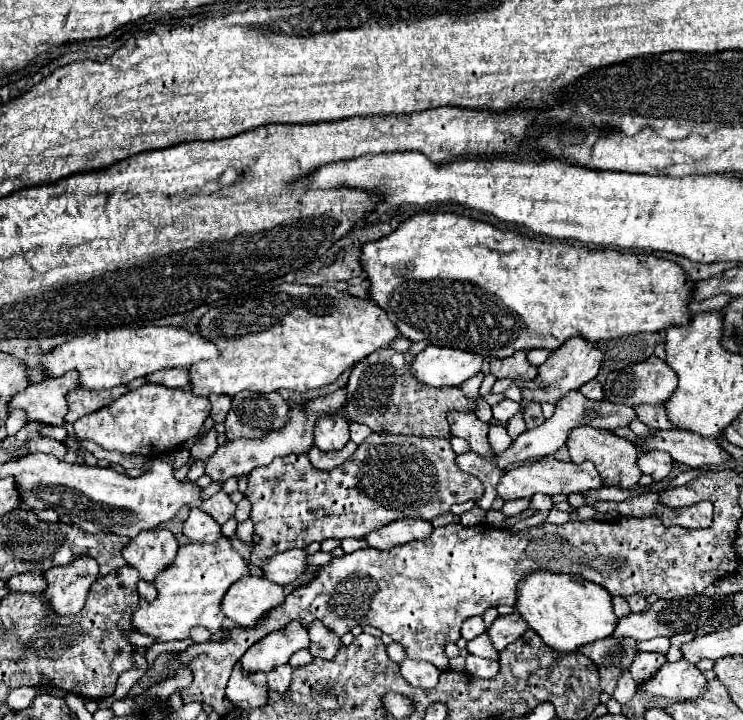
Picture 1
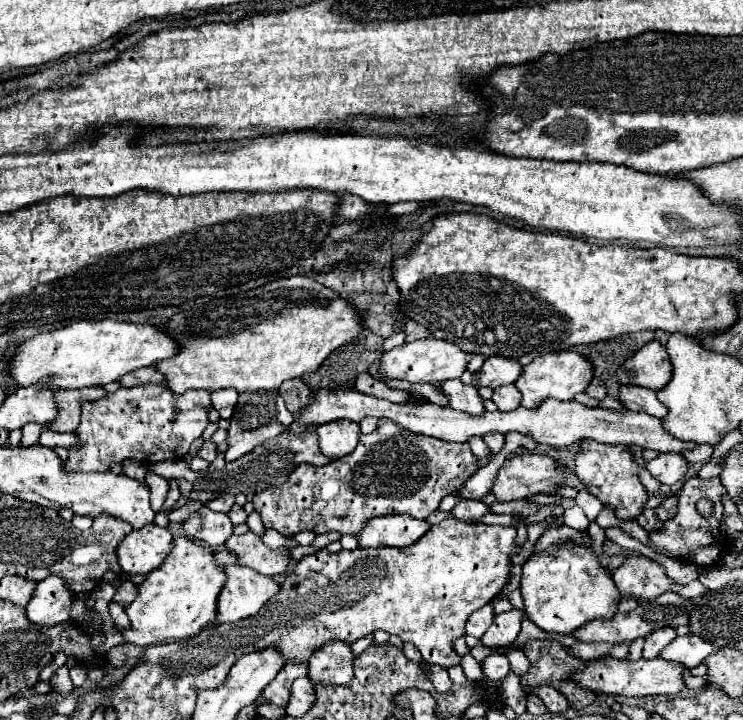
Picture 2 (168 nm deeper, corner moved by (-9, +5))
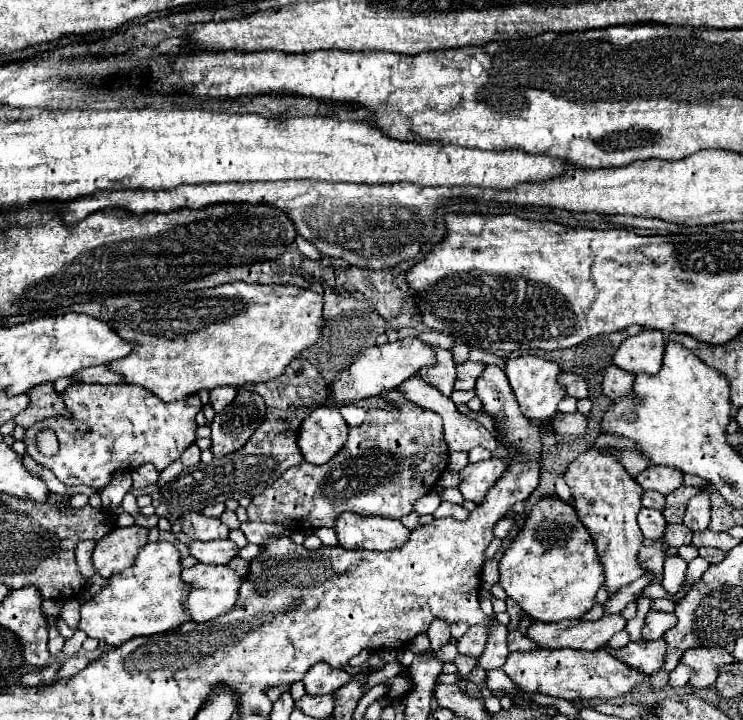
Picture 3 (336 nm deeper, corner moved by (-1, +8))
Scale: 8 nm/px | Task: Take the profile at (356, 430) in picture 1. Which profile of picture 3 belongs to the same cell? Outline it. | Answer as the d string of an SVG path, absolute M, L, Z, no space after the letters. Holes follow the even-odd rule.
M342 407L340 413L350 427L358 427L366 419L366 411L360 407Z

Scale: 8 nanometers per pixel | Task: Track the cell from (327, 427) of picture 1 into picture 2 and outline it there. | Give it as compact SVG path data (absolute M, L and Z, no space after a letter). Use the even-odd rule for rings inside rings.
M338 420L328 422L316 428L320 450L326 458L338 460L346 454L350 454L360 438L360 426L352 420Z

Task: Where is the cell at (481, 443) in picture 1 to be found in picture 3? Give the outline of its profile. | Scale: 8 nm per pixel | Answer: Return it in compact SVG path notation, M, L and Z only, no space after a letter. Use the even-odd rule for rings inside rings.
M434 347L436 357L438 357L438 365L436 367L428 367L420 371L420 377L430 383L432 387L436 387L440 393L444 393L446 397L452 395L454 391L454 379L456 379L456 363L452 361L452 353Z

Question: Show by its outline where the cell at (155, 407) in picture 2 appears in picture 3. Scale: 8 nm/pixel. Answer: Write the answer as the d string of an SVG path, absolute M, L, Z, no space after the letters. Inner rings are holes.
M78 383L70 385L62 395L70 417L46 419L32 425L26 433L24 443L28 445L28 455L36 463L50 469L66 485L88 485L102 491L108 485L112 473L118 469L130 471L138 465L152 463L162 471L196 441L194 417L202 405L198 395L188 395L186 399L178 399L174 403L162 403L144 387L134 387L128 383ZM44 429L52 429L58 437L60 451L54 457L46 457L38 451L36 435Z

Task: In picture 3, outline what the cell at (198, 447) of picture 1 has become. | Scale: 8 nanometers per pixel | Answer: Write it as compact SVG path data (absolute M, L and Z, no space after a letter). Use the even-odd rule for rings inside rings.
M194 443L192 447L188 447L184 453L182 453L182 457L180 457L180 461L182 461L182 465L184 467L194 467L196 463L200 463L200 449L198 449L198 445Z

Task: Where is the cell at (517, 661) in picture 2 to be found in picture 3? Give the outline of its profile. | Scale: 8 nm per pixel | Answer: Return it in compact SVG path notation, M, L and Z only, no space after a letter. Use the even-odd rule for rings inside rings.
M540 649L528 653L510 653L504 667L506 675L528 693L544 693L552 697L560 697L566 701L572 699L610 699L630 693L636 685L640 685L646 675L642 671L634 671L634 667L626 667L620 659L614 659L606 649L598 651L574 651L574 649Z

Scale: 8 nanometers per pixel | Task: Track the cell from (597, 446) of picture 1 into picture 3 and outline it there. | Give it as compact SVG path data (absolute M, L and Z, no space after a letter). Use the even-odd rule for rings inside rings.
M588 449L580 453L566 469L564 481L574 493L574 507L578 511L580 521L584 527L590 531L600 563L604 565L604 575L606 581L604 585L608 587L610 593L618 591L622 585L642 577L642 569L638 567L636 555L638 549L642 547L642 531L636 523L636 515L640 511L640 497L642 497L642 487L626 473L624 465L610 453L598 451L598 449Z

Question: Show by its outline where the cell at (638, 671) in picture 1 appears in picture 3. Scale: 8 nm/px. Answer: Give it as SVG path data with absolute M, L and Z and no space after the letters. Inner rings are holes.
M648 611L646 615L646 625L642 629L642 639L644 641L654 641L654 639L662 639L664 633L668 629L672 629L676 625L676 617L672 613L656 613L656 611Z

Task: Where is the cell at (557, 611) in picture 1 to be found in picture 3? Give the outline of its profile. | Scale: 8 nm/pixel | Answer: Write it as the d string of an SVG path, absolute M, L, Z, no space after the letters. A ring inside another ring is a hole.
M554 497L540 501L530 511L524 529L516 535L514 543L506 549L506 553L500 559L500 585L504 587L508 597L522 607L526 615L542 623L556 623L564 619L584 617L596 603L596 591L602 587L602 583L604 583L604 571L590 533L580 523L576 509Z

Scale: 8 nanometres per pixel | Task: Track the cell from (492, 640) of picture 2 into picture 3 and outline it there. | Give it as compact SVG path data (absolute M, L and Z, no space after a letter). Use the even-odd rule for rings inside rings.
M474 625L470 627L464 637L458 641L458 651L464 653L464 655L474 655L478 657L482 653L482 649L486 647L486 641L488 641L488 635L490 635L490 627L488 625Z

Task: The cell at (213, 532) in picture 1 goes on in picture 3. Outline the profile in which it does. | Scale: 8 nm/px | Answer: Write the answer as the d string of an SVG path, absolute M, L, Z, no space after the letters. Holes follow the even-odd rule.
M192 511L190 515L180 515L178 519L170 521L170 529L172 535L184 545L190 545L194 541L226 539L230 531L220 519L212 519L196 511Z

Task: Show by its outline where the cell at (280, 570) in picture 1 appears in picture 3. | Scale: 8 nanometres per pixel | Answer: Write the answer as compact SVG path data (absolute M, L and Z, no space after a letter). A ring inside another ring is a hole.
M214 539L214 541L208 541L208 543L196 541L196 543L190 545L190 553L200 563L214 563L214 565L230 563L232 559L238 557L238 551L240 551L240 547L230 539L220 539L220 541Z

